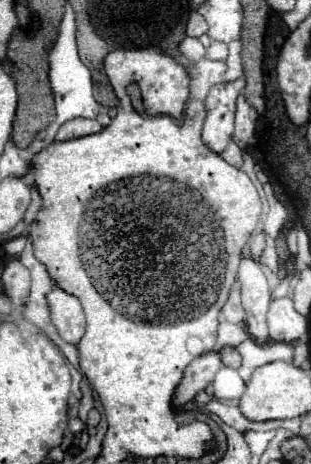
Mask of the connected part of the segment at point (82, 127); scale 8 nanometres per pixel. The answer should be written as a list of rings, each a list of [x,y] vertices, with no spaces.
[[[75,118],[75,120],[69,120],[65,122],[55,140],[73,140],[73,138],[81,138],[81,136],[89,136],[89,134],[95,134],[95,132],[101,132],[103,126],[97,122],[97,120],[89,120],[89,118]]]

